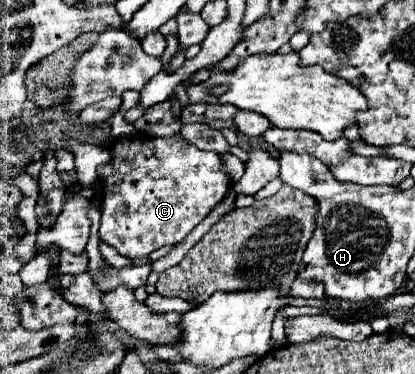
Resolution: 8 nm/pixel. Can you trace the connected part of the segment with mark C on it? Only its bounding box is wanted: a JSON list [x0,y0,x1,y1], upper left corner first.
[98,131,232,259]

